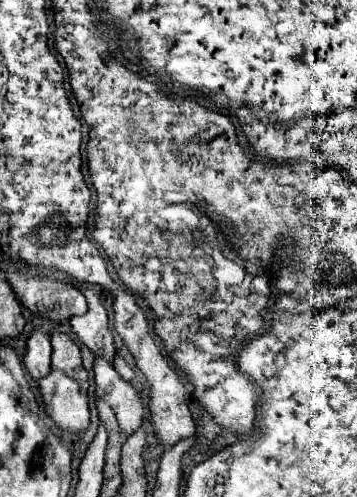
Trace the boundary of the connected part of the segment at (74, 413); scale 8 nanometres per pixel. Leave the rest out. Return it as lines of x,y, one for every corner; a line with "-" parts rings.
52,370
40,382
46,414
68,434
82,434
90,424
88,400
72,378

